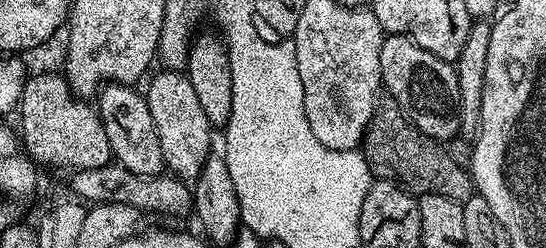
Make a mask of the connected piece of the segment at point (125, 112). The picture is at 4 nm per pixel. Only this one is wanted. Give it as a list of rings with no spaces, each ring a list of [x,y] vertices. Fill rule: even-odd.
[[[129,85],[103,86],[97,94],[97,112],[105,127],[105,136],[109,139],[112,158],[137,175],[160,176],[164,172],[161,143],[157,135],[157,127],[153,123],[153,111],[149,111],[149,103],[138,88]]]

